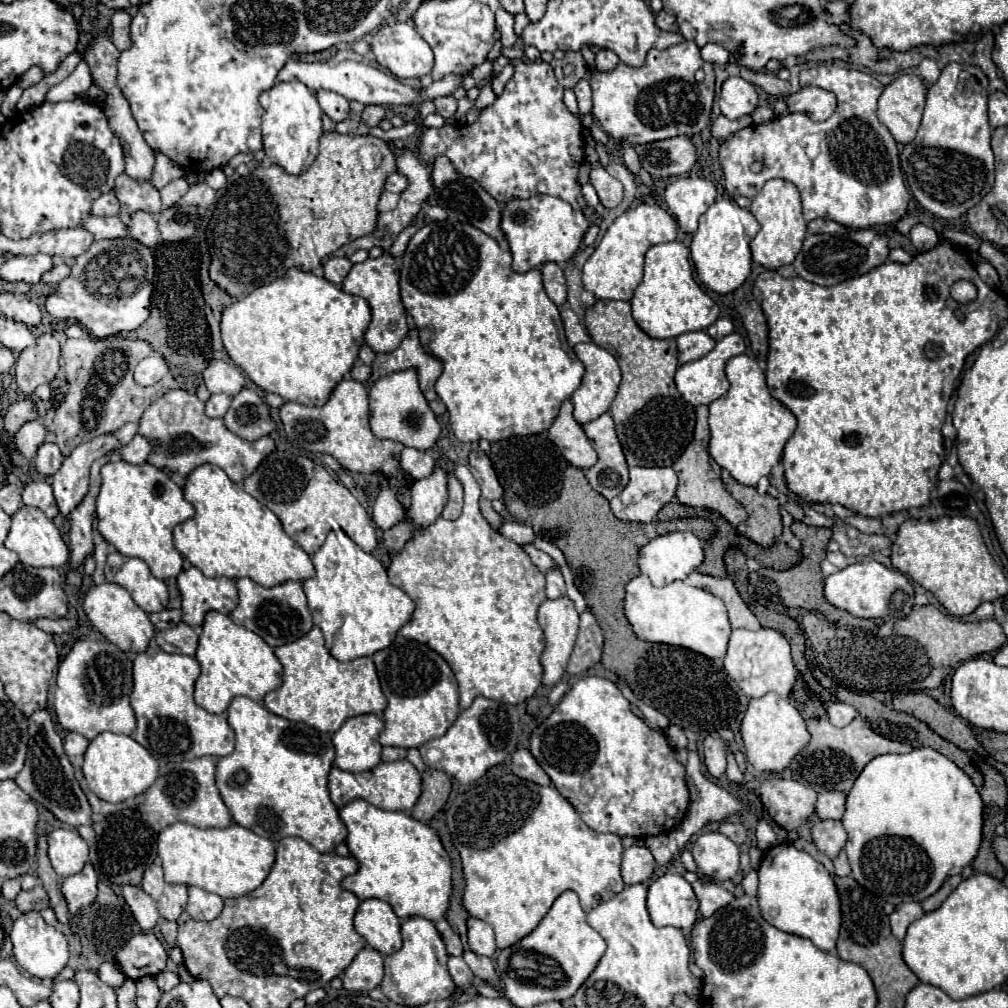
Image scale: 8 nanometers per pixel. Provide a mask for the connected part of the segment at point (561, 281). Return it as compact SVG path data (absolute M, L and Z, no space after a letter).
M545 263L541 267L541 273L543 273L543 285L547 295L557 307L561 307L567 299L567 283L565 283L565 275L561 267L557 263Z

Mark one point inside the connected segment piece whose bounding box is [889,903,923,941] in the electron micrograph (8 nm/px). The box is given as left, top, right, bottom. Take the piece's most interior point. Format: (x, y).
(904, 914)

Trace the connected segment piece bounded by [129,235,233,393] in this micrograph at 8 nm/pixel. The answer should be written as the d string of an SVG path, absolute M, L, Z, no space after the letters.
M199 235L189 241L161 243L155 251L157 271L153 283L153 307L149 319L135 329L129 339L145 339L155 351L159 351L177 381L177 385L189 393L195 393L203 381L203 371L211 361L211 333L209 323L219 323L225 305L233 301L221 287L215 287L209 277L211 255L207 251L205 237Z

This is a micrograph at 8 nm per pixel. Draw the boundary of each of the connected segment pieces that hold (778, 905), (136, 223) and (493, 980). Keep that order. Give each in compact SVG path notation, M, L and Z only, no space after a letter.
M781 843L765 853L758 869L758 880L757 899L767 923L785 933L811 939L821 951L835 953L835 941L841 925L841 903L831 875L819 861L805 851L795 849L791 843Z
M133 211L129 223L129 237L145 243L147 247L155 247L159 239L157 219L147 211Z
M471 949L463 951L463 959L469 965L469 969L475 973L475 977L479 977L491 985L497 985L497 973L493 967L493 959L483 957L483 955L475 955Z

